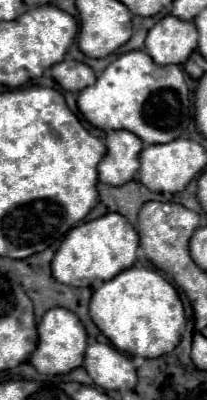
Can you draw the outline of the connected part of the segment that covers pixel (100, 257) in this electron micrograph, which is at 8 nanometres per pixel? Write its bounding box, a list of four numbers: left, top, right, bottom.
[52,213,138,287]

